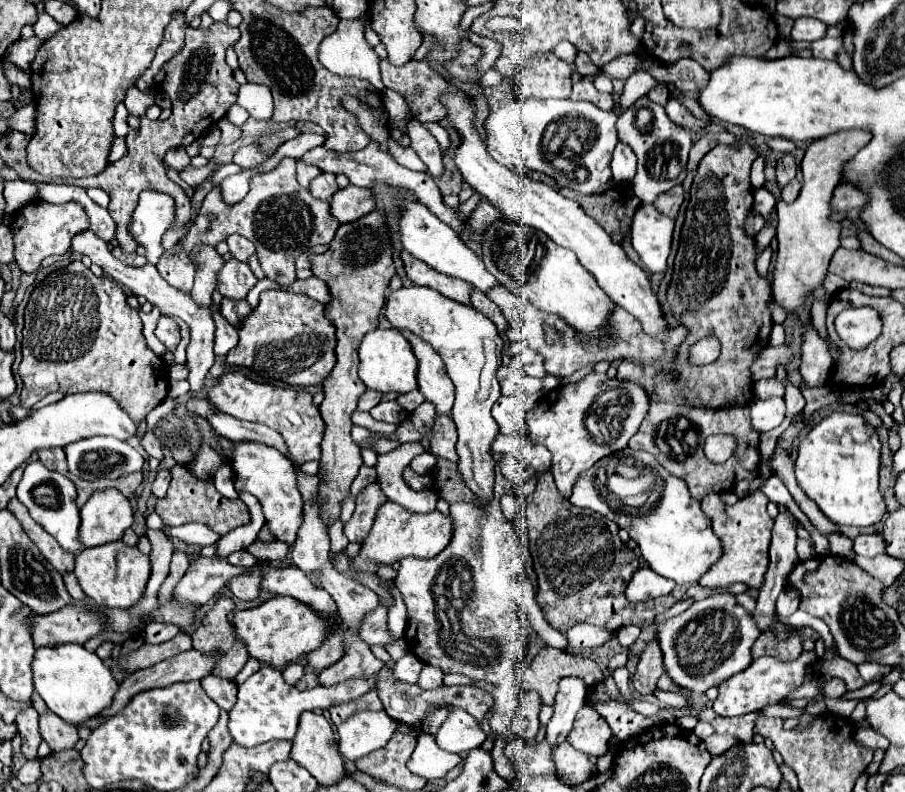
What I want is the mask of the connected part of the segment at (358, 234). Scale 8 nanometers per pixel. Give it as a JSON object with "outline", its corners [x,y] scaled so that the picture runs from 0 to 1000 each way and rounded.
{"outline":[[[412,266],[386,284],[377,284],[370,294],[368,307],[364,309],[364,317],[357,322],[346,322],[341,324],[341,330],[344,345],[357,352],[364,362],[366,380],[359,385],[359,400],[372,415],[372,458],[361,481],[357,484],[359,504],[352,511],[361,542],[355,559],[357,572],[352,580],[352,617],[348,628],[352,653],[364,668],[370,658],[375,658],[377,635],[379,630],[383,630],[386,615],[394,602],[397,590],[401,587],[399,567],[388,554],[388,521],[392,519],[397,501],[406,494],[403,486],[399,486],[399,479],[394,476],[394,441],[399,426],[417,413],[417,398],[423,388],[428,360],[436,347],[436,337],[432,330],[432,304],[421,269]]]}

